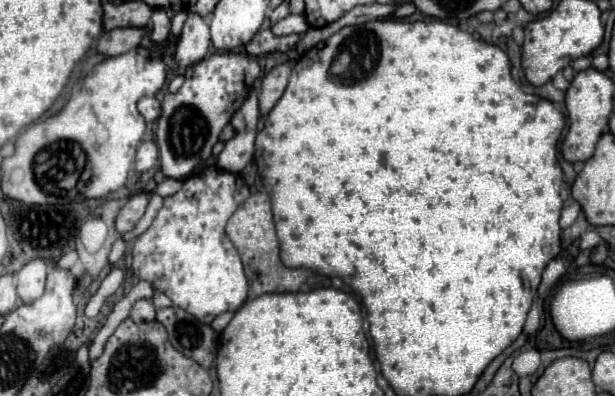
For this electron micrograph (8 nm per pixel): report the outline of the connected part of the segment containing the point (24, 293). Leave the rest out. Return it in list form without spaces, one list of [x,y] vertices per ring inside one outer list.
[[[34,258],[16,274],[18,296],[22,298],[22,302],[32,302],[42,296],[46,272],[48,272],[46,262],[42,258]]]

